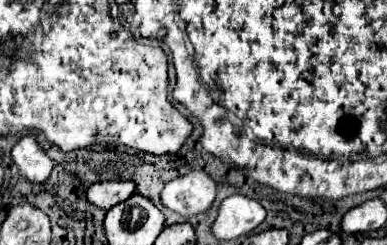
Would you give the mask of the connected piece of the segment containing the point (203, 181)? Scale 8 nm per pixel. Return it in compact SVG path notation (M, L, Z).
M191 171L183 177L177 177L161 191L161 203L183 217L205 213L213 199L215 181L203 171Z

